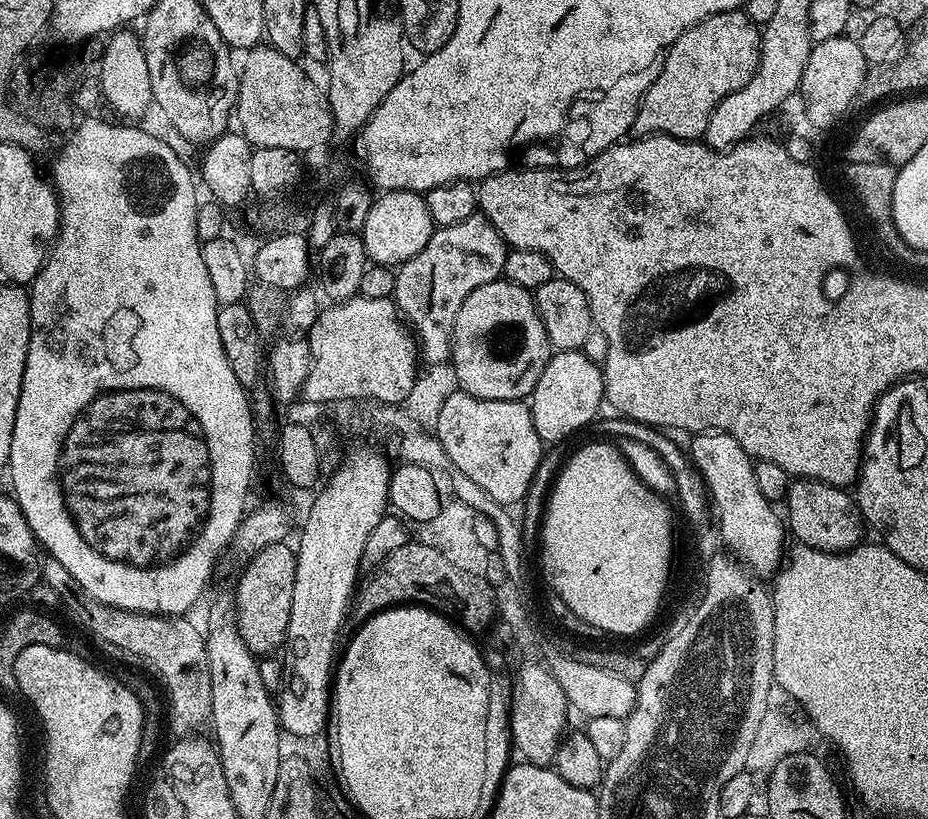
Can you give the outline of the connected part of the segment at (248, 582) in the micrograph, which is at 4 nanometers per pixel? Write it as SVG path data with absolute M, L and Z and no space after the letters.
M291 543L266 546L258 555L247 561L240 582L234 586L236 595L237 628L246 646L263 658L275 653L288 637L290 602L294 598L296 553Z

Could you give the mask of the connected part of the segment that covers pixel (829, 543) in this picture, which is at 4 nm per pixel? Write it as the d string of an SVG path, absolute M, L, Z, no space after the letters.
M796 478L789 483L786 505L788 504L788 520L786 516L786 528L789 533L797 536L799 543L806 548L817 548L820 552L846 552L861 543L860 528L862 529L862 517L856 501L848 496L843 487L834 484L823 484L821 480L805 480Z

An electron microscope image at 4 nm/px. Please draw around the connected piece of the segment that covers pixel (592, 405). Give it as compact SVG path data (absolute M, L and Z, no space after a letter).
M581 350L574 352L557 351L555 354L549 355L548 364L542 370L542 378L538 378L530 397L534 430L538 430L541 441L560 442L556 440L564 440L567 436L574 435L579 428L586 427L595 418L600 403L603 405L605 400L604 374L601 365L591 361Z

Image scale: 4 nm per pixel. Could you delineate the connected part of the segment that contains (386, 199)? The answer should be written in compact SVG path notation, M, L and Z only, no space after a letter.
M381 191L373 199L362 229L364 249L373 265L399 266L418 254L430 242L434 221L419 192Z

